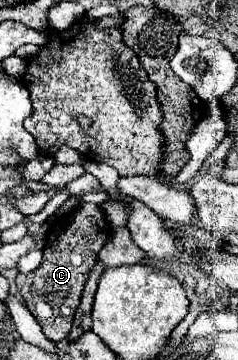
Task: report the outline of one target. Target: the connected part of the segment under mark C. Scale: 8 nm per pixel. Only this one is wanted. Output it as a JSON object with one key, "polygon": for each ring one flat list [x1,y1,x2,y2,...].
{"polygon":[[82,204,60,218,50,228,46,246,44,246,44,258,40,268,36,268,32,274,18,274,16,286,32,312,32,316,42,326,42,332,52,342,58,342,68,336,74,320,74,312,80,304,80,294,84,288,84,282,88,280,88,272,98,262,98,252,110,238,112,228,106,220,104,210,98,204]]}

